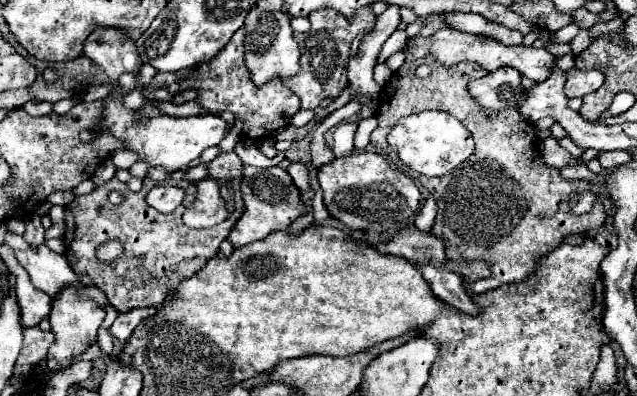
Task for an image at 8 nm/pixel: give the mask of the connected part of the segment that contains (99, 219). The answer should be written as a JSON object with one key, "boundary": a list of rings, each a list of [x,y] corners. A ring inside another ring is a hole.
{"boundary":[[[220,153],[216,159],[208,163],[208,171],[210,171],[208,175],[218,181],[224,181],[228,189],[234,189],[234,195],[238,201],[236,211],[224,221],[224,227],[190,229],[182,223],[182,211],[194,201],[194,195],[196,195],[196,183],[184,181],[184,179],[176,181],[176,187],[186,189],[186,199],[172,213],[160,213],[148,207],[144,197],[154,185],[158,185],[148,177],[144,177],[144,185],[138,193],[132,193],[126,187],[126,183],[120,183],[114,177],[106,185],[96,187],[92,193],[74,197],[74,201],[64,207],[64,221],[66,221],[64,243],[66,243],[66,253],[72,255],[72,269],[78,275],[88,275],[92,283],[108,295],[114,309],[120,313],[126,313],[136,307],[162,305],[168,291],[180,285],[180,281],[198,273],[208,259],[218,255],[220,243],[228,237],[228,233],[232,231],[232,225],[244,213],[244,201],[240,199],[240,193],[238,193],[240,181],[242,181],[242,169],[244,165],[236,153]],[[110,191],[118,191],[124,195],[124,201],[120,207],[110,207],[110,201],[108,201]],[[110,239],[116,239],[124,245],[124,255],[118,257],[114,263],[104,263],[96,257],[96,249]]]}

